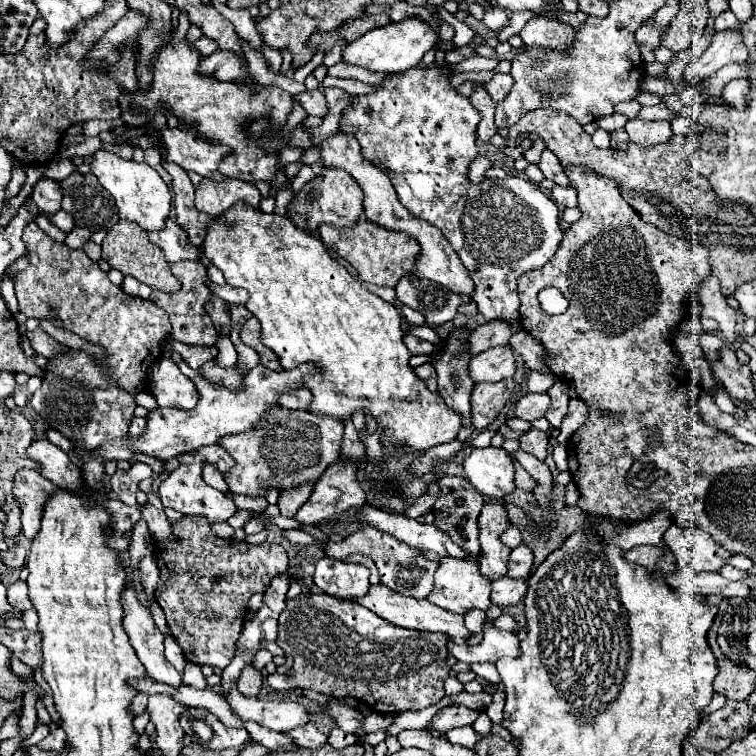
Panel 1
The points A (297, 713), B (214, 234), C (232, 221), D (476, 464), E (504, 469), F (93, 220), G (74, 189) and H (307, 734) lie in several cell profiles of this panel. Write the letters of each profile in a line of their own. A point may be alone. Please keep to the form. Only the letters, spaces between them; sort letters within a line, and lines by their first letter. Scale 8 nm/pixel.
A
B C
D E
F G
H

